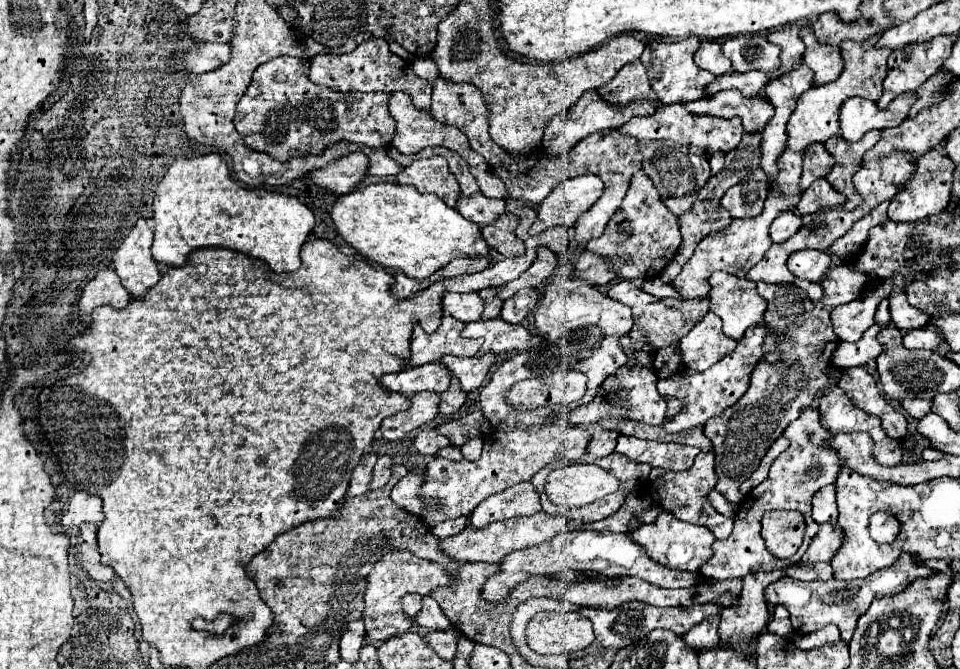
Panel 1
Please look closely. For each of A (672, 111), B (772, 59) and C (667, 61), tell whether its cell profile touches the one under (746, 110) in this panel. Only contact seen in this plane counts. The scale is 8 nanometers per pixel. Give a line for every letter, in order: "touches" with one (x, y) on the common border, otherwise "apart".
A: touches (716, 116)
B: apart
C: touches (694, 100)

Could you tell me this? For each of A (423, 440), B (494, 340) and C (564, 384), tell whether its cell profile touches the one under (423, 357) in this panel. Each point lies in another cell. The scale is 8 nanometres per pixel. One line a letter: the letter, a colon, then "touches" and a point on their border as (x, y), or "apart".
A: apart
B: touches (472, 338)
C: apart

